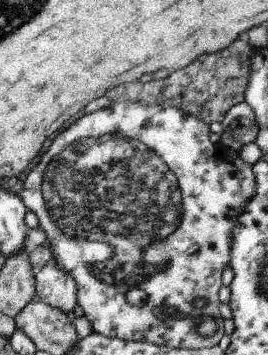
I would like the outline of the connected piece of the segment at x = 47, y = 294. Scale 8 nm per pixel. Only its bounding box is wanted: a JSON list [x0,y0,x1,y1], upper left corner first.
[34,259,77,315]

